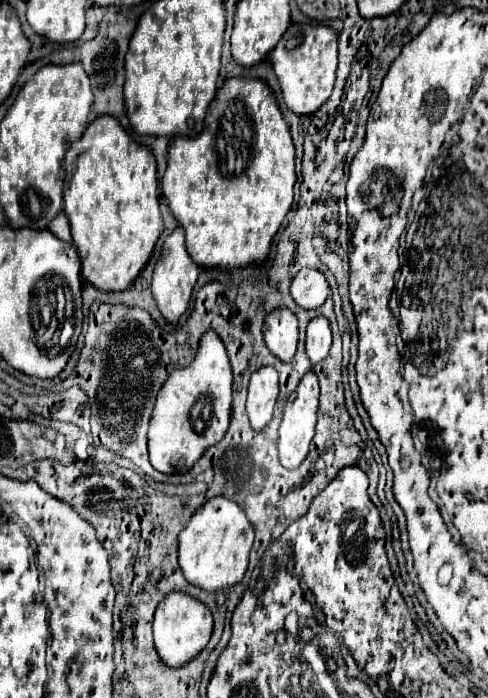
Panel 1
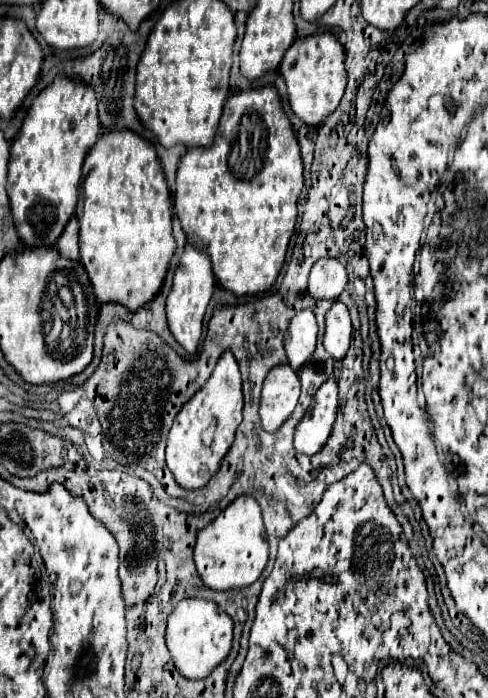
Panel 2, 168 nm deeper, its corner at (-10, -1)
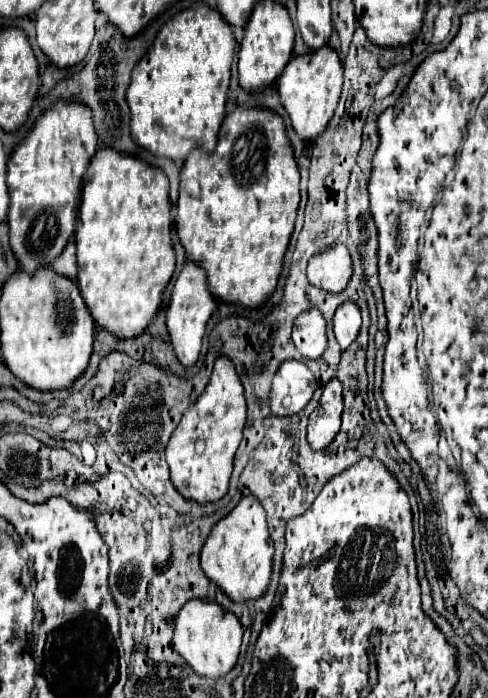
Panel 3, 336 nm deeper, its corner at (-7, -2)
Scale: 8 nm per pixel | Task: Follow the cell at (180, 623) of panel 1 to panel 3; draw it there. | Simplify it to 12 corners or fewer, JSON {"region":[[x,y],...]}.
{"region":[[191,600],[175,618],[175,650],[199,676],[229,674],[241,622]]}

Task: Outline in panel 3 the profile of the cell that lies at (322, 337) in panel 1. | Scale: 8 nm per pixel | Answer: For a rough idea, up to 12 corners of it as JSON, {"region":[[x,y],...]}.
{"region":[[355,302],[337,308],[333,330],[345,350],[359,334],[361,312]]}

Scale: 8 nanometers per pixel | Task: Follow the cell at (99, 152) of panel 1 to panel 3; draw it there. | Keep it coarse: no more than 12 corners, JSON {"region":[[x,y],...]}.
{"region":[[99,148],[77,284],[95,324],[135,338],[175,270],[169,180]]}

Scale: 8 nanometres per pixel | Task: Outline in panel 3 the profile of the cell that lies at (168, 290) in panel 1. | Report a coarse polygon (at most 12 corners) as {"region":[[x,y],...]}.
{"region":[[187,262],[167,328],[185,368],[199,360],[215,300],[205,270]]}

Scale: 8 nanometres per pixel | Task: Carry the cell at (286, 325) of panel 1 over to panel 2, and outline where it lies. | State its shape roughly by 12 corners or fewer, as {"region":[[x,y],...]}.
{"region":[[310,309],[292,317],[284,349],[294,371],[316,347],[316,319]]}

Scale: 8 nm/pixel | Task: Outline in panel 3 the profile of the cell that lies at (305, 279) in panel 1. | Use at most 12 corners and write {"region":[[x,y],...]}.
{"region":[[347,246],[311,256],[307,278],[327,292],[343,292],[353,274]]}

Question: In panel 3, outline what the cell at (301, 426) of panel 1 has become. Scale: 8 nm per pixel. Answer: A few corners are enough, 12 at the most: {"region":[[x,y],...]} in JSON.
{"region":[[333,378],[309,416],[307,440],[327,448],[341,428],[343,384]]}

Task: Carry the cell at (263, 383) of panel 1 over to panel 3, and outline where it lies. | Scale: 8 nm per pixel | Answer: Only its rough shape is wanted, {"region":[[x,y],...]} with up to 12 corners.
{"region":[[287,360],[269,396],[277,416],[299,414],[317,388],[301,360]]}

